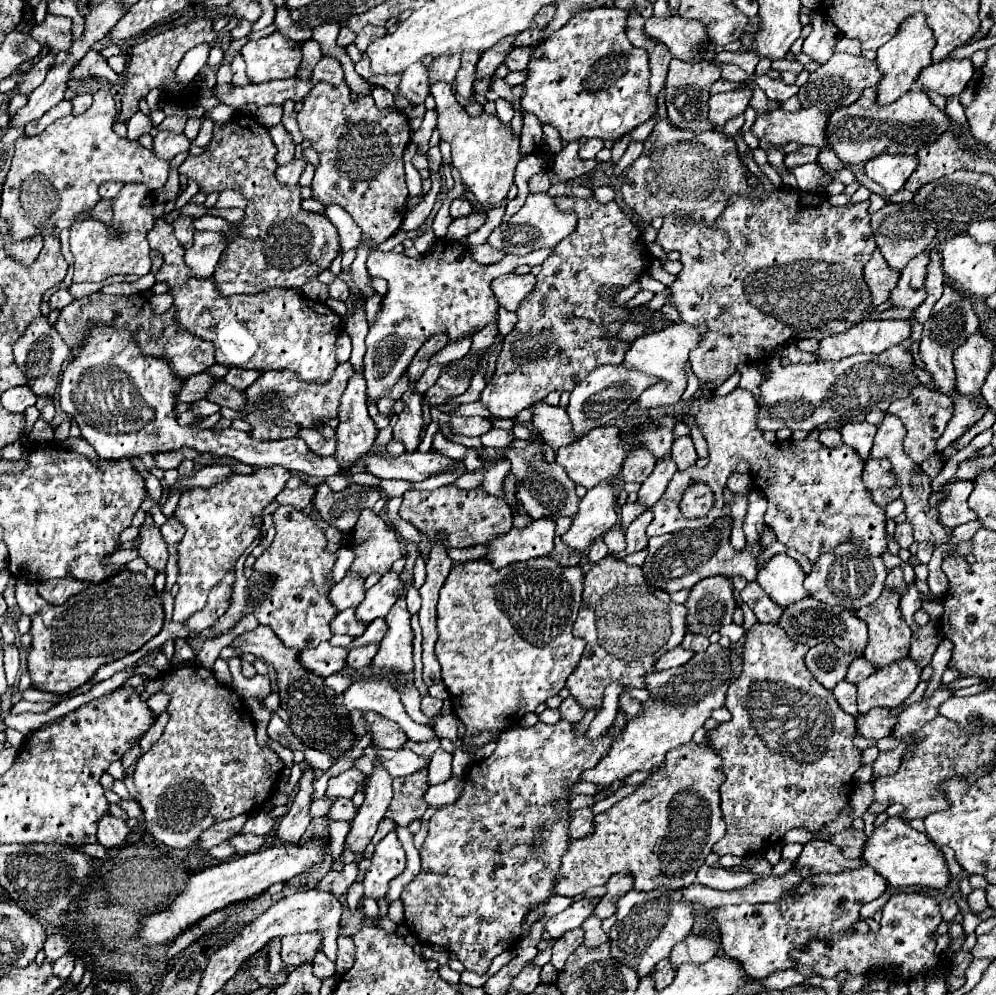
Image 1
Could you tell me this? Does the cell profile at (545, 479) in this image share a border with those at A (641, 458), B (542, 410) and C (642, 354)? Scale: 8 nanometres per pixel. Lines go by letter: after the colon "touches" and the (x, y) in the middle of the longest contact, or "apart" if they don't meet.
A: apart
B: touches (539, 434)
C: apart

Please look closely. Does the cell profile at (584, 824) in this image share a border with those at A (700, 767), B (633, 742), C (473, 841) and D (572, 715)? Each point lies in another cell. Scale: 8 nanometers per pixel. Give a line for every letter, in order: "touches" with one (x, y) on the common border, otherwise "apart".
A: touches (590, 834)
B: apart
C: touches (568, 825)
D: apart

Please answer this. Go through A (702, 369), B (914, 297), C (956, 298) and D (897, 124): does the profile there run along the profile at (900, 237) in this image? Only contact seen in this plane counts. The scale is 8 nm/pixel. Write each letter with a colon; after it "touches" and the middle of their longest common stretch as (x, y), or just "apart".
A: touches (872, 232)
B: touches (913, 258)
C: apart
D: apart

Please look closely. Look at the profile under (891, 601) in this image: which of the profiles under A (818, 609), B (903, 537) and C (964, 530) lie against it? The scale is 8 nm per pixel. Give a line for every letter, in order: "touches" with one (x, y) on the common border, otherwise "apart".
A: touches (867, 630)
B: apart
C: apart

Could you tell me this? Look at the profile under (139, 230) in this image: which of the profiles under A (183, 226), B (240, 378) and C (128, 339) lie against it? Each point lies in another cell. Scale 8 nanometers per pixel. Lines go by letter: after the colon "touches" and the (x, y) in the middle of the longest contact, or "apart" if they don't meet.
A: apart
B: apart
C: apart

